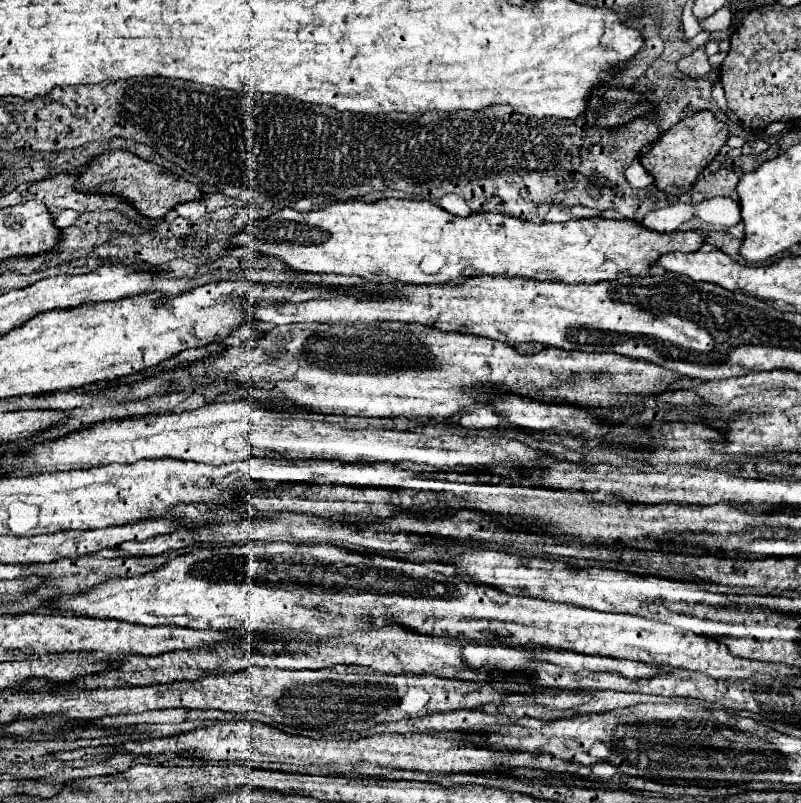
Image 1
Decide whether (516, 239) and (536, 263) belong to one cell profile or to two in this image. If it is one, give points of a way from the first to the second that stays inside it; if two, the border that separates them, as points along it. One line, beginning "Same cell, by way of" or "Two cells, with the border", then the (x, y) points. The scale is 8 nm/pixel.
Same cell, by way of (533, 246)

